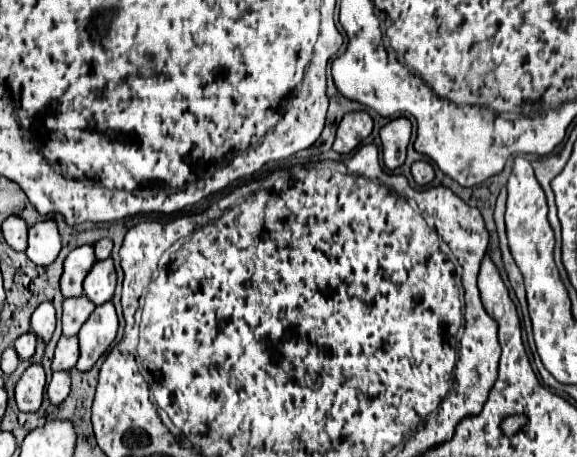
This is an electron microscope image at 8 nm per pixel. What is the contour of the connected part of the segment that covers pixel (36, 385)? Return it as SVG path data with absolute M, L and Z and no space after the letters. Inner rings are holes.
M30 365L16 383L16 405L20 411L38 411L42 405L46 375L42 365Z

